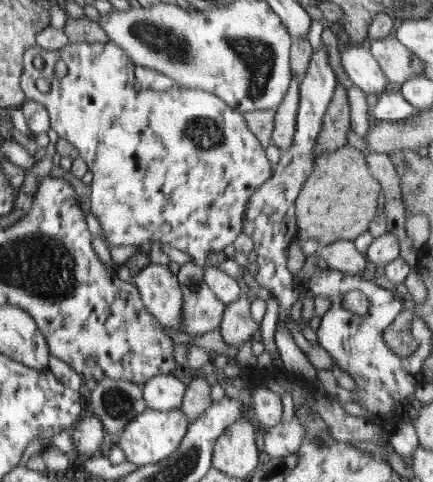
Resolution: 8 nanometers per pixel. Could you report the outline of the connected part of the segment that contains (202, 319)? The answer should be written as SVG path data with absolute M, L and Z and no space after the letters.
M187 262L178 271L184 290L181 331L188 335L204 335L221 327L225 303L206 285L204 270L205 266Z

